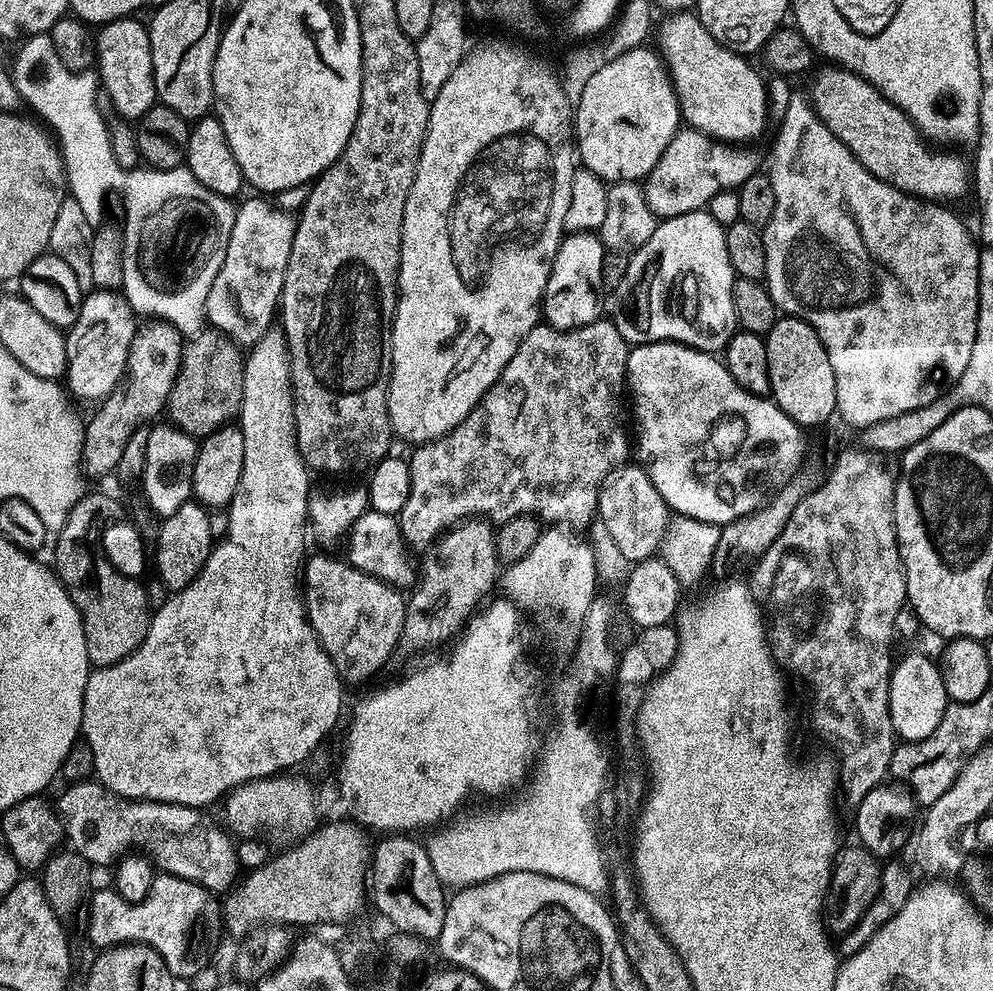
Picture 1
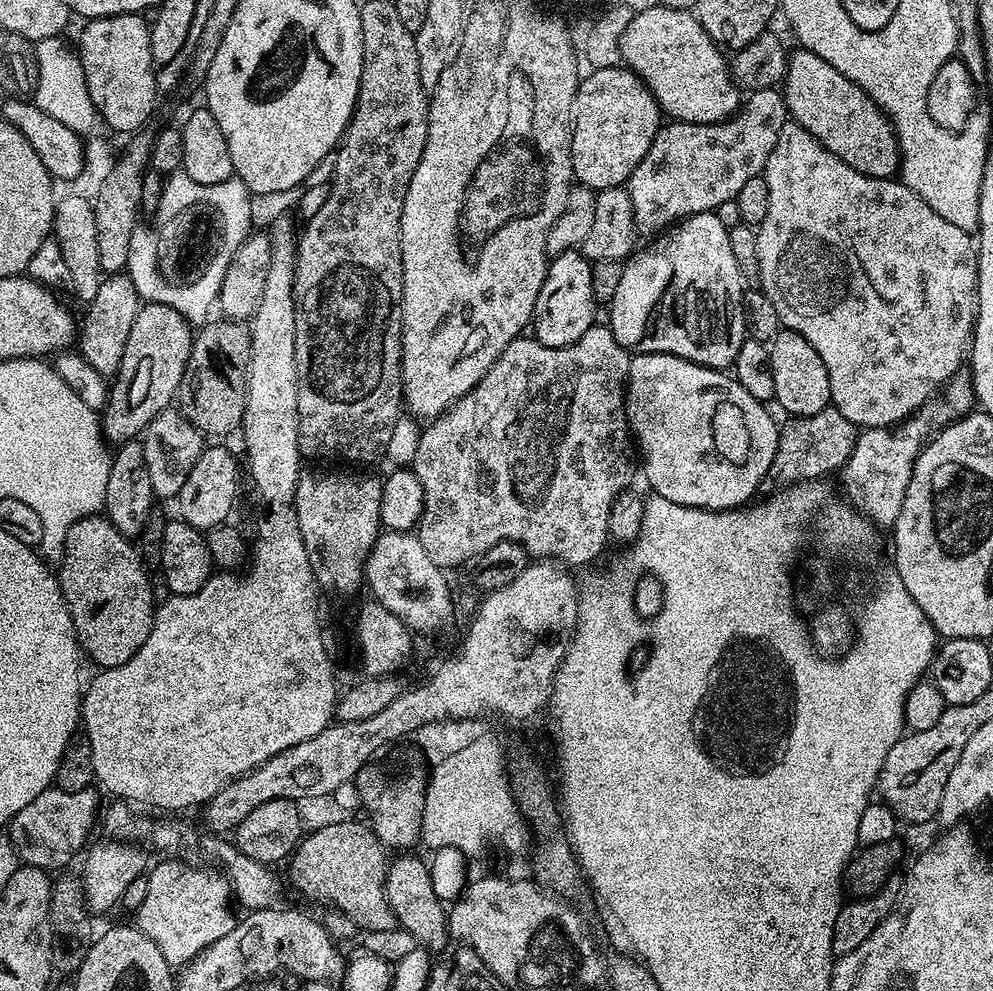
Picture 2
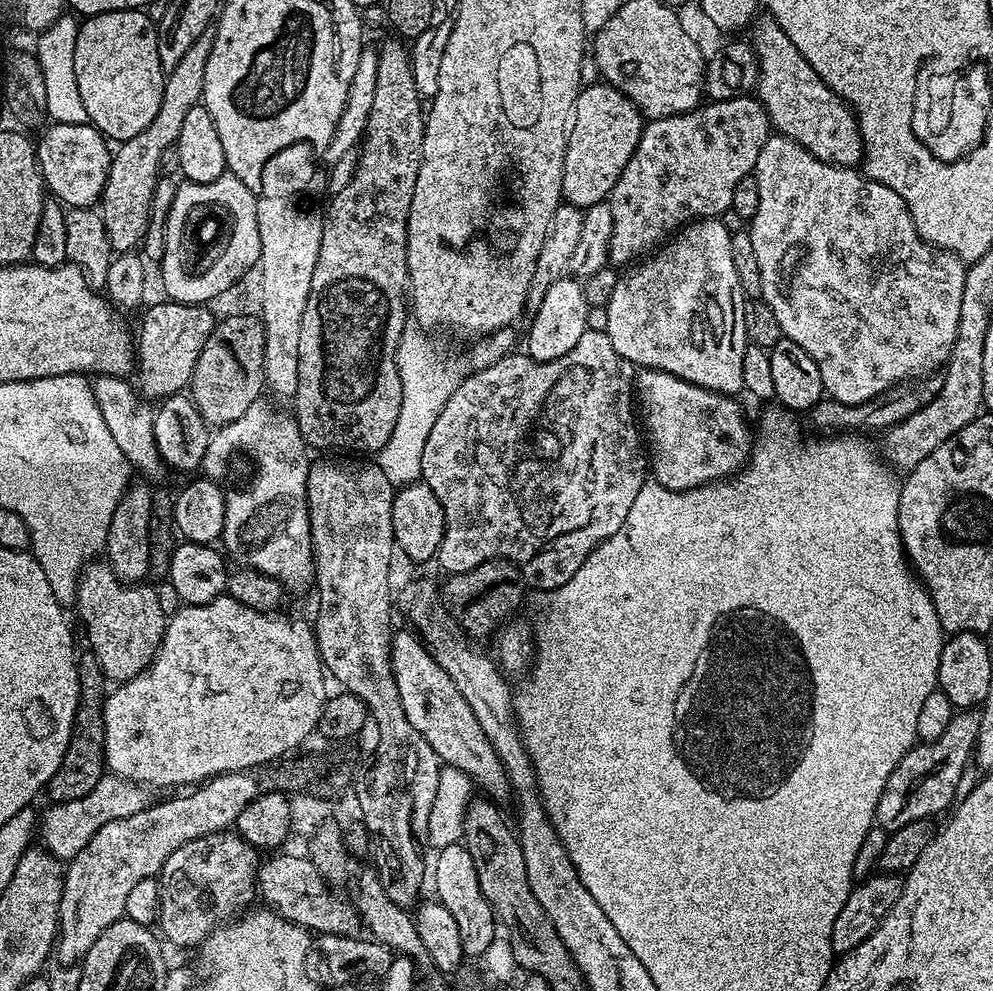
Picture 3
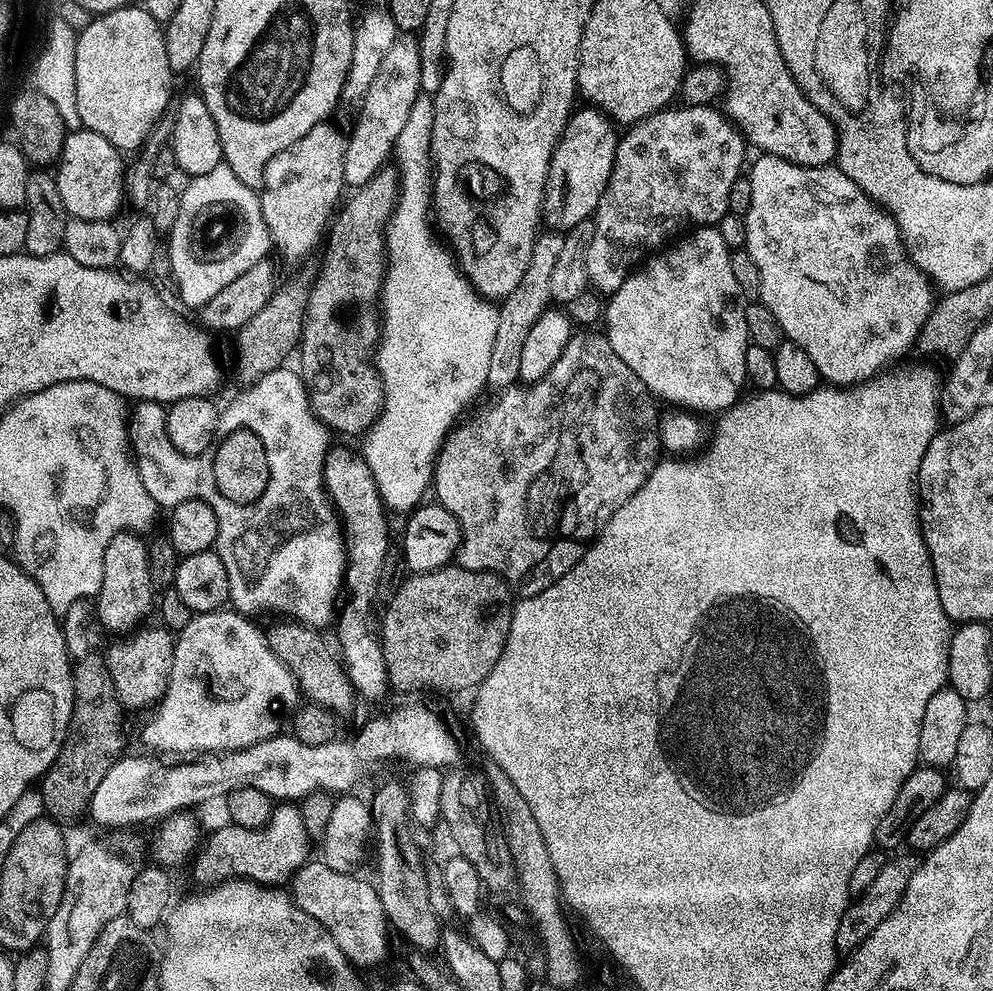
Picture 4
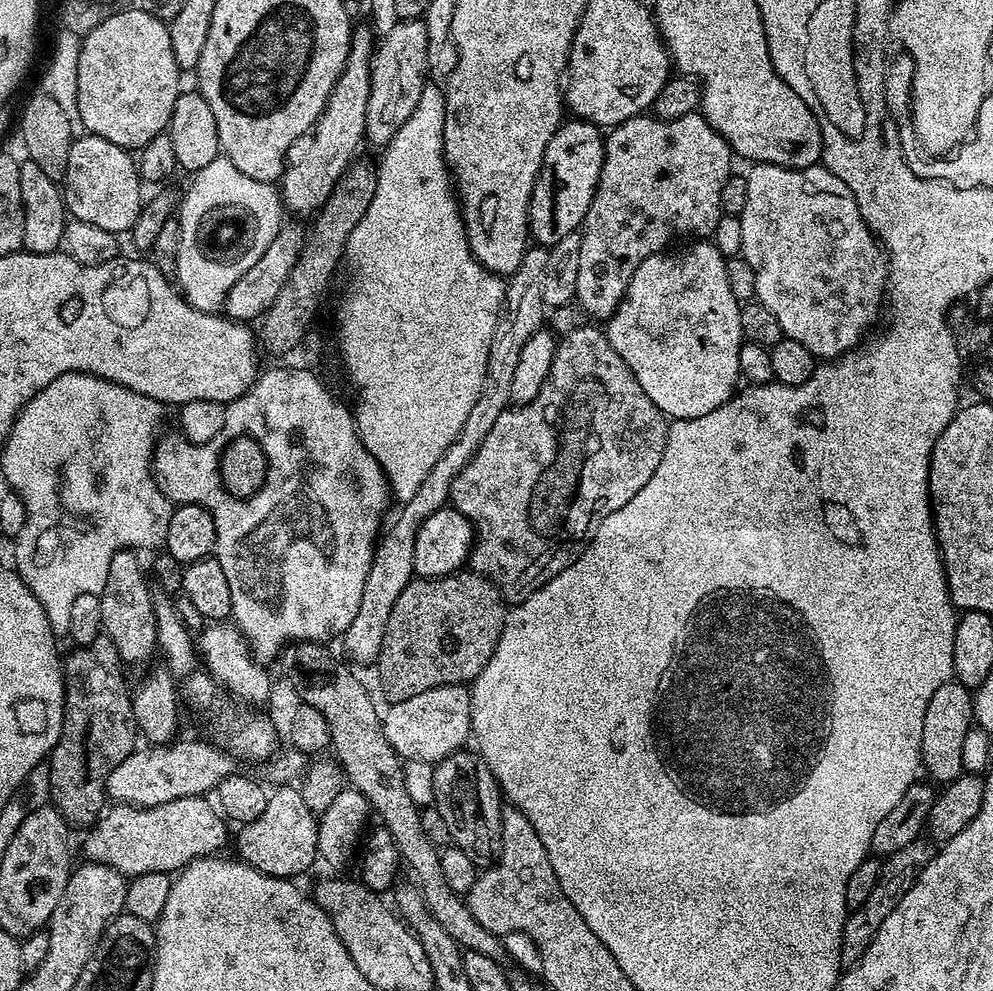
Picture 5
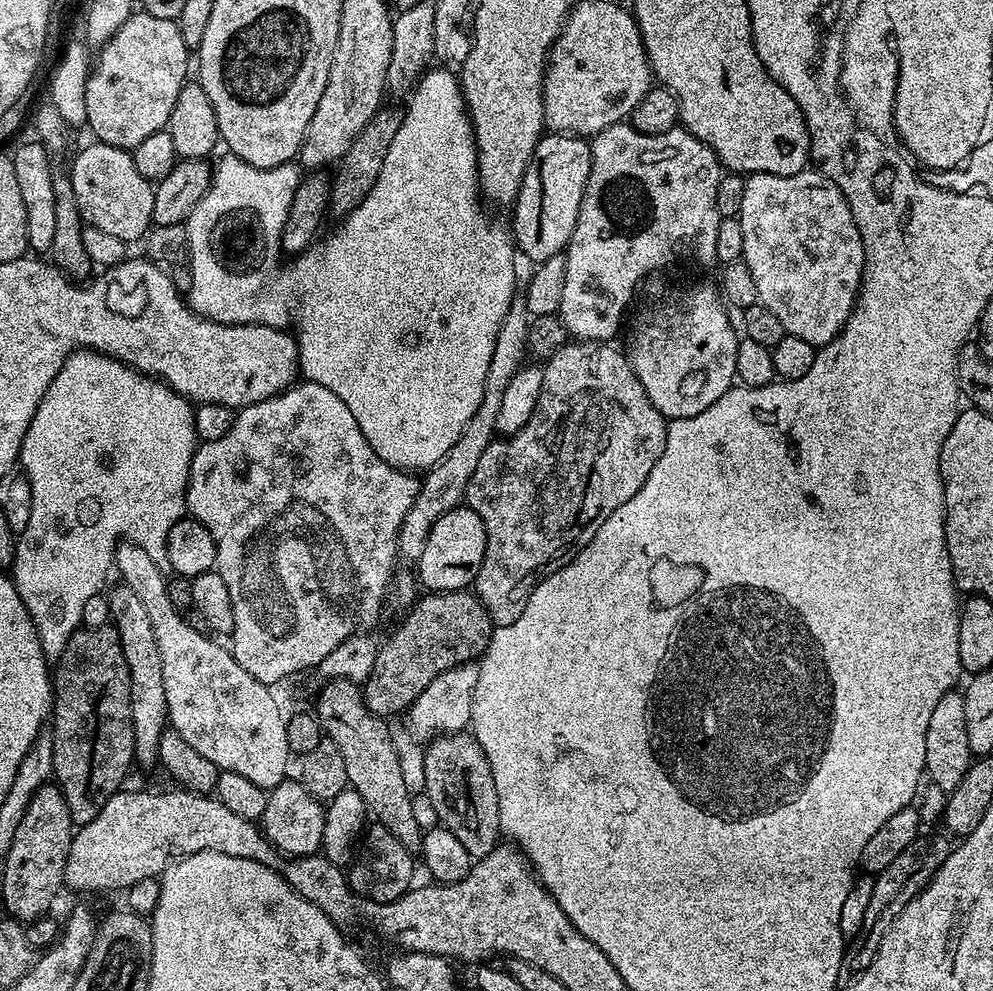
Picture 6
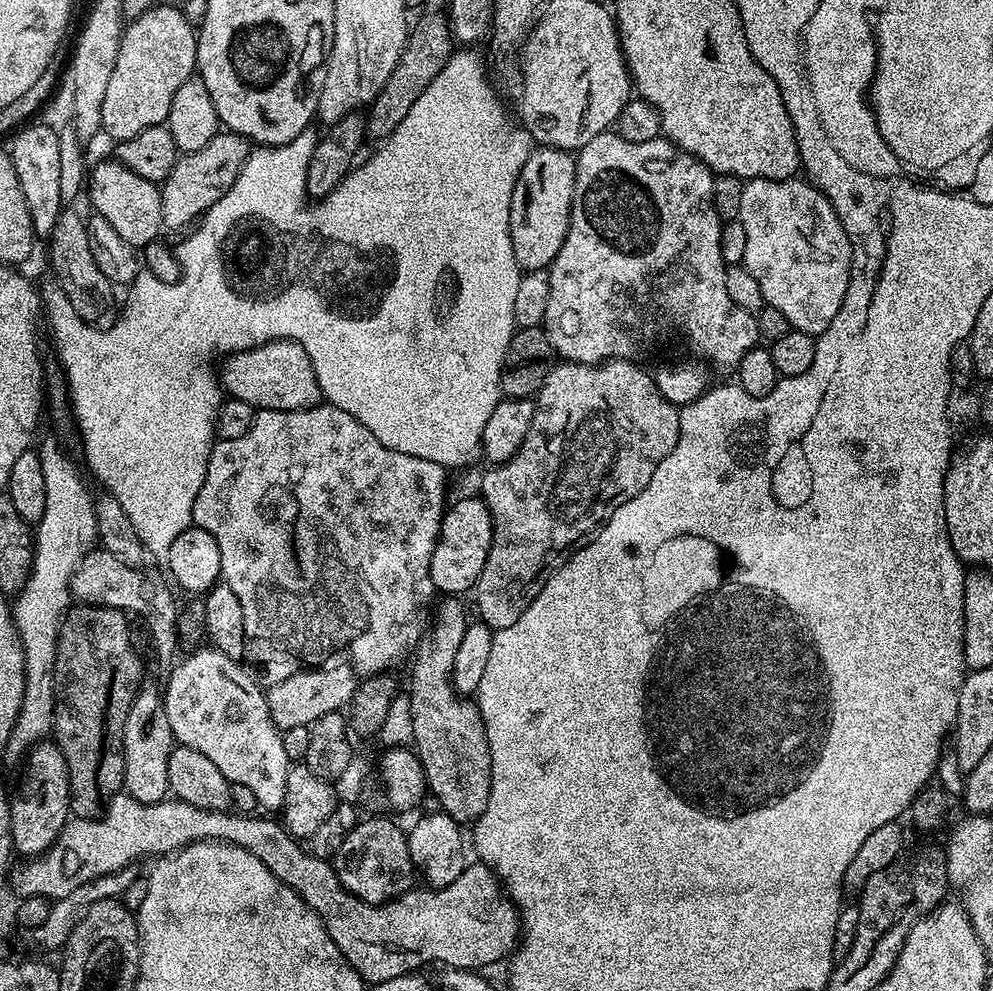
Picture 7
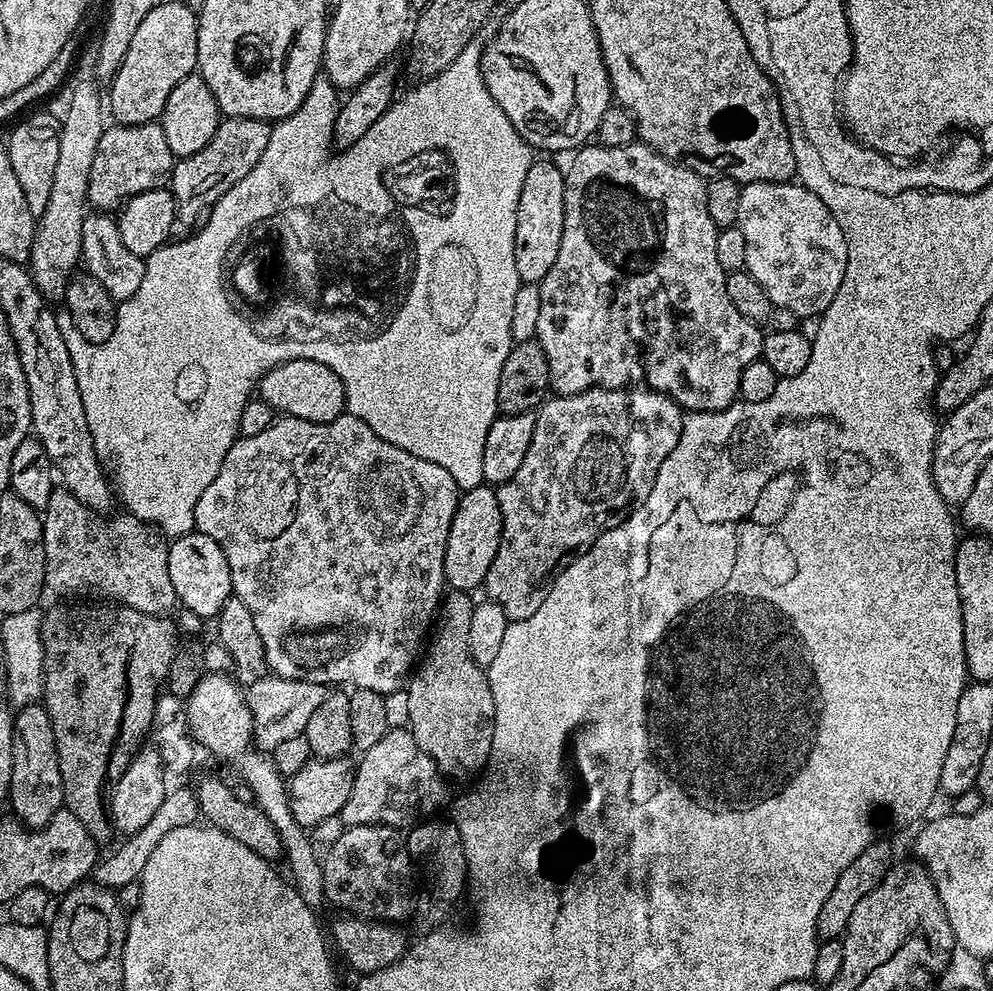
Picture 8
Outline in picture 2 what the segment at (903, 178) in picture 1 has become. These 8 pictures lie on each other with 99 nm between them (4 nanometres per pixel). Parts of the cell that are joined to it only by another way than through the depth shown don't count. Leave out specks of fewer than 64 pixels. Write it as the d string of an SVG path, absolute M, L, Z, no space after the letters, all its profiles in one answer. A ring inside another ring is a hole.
M802 47L795 51L789 55L788 69L782 81L789 117L801 124L827 152L858 170L858 174L879 180L895 177L901 159L900 143L896 141L892 121L857 84L846 78L846 74L838 74L830 62Z

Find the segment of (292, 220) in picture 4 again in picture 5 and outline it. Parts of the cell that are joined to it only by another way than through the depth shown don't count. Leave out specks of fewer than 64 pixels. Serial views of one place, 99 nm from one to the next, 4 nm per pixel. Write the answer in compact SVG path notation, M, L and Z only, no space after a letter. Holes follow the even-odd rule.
M353 27L349 44L348 61L334 86L330 98L316 119L310 138L301 138L290 146L288 159L278 181L278 191L283 207L292 212L315 214L330 198L330 190L340 180L348 165L353 163L356 147L365 141L366 108L370 99L372 61L374 57L374 32L371 27Z

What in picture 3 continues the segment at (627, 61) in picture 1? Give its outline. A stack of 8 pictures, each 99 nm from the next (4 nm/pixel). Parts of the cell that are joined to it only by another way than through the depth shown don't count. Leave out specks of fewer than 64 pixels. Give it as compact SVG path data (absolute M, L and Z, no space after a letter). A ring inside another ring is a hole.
M607 82L599 83L592 84L589 88L588 85L581 87L580 93L576 95L564 146L564 173L560 191L567 203L583 209L590 208L600 201L607 201L612 187L618 182L618 178L626 166L626 162L630 162L646 123L645 117L640 115L639 108L628 97L623 96L619 90Z

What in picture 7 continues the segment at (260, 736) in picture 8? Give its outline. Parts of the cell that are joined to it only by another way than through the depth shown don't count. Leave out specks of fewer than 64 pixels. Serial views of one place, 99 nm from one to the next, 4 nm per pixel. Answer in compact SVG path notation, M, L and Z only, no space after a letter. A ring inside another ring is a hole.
M349 665L348 667L328 667L320 666L311 670L296 672L290 678L271 685L265 691L272 721L280 731L293 729L296 726L309 727L311 723L324 714L347 707L358 683L357 675Z

